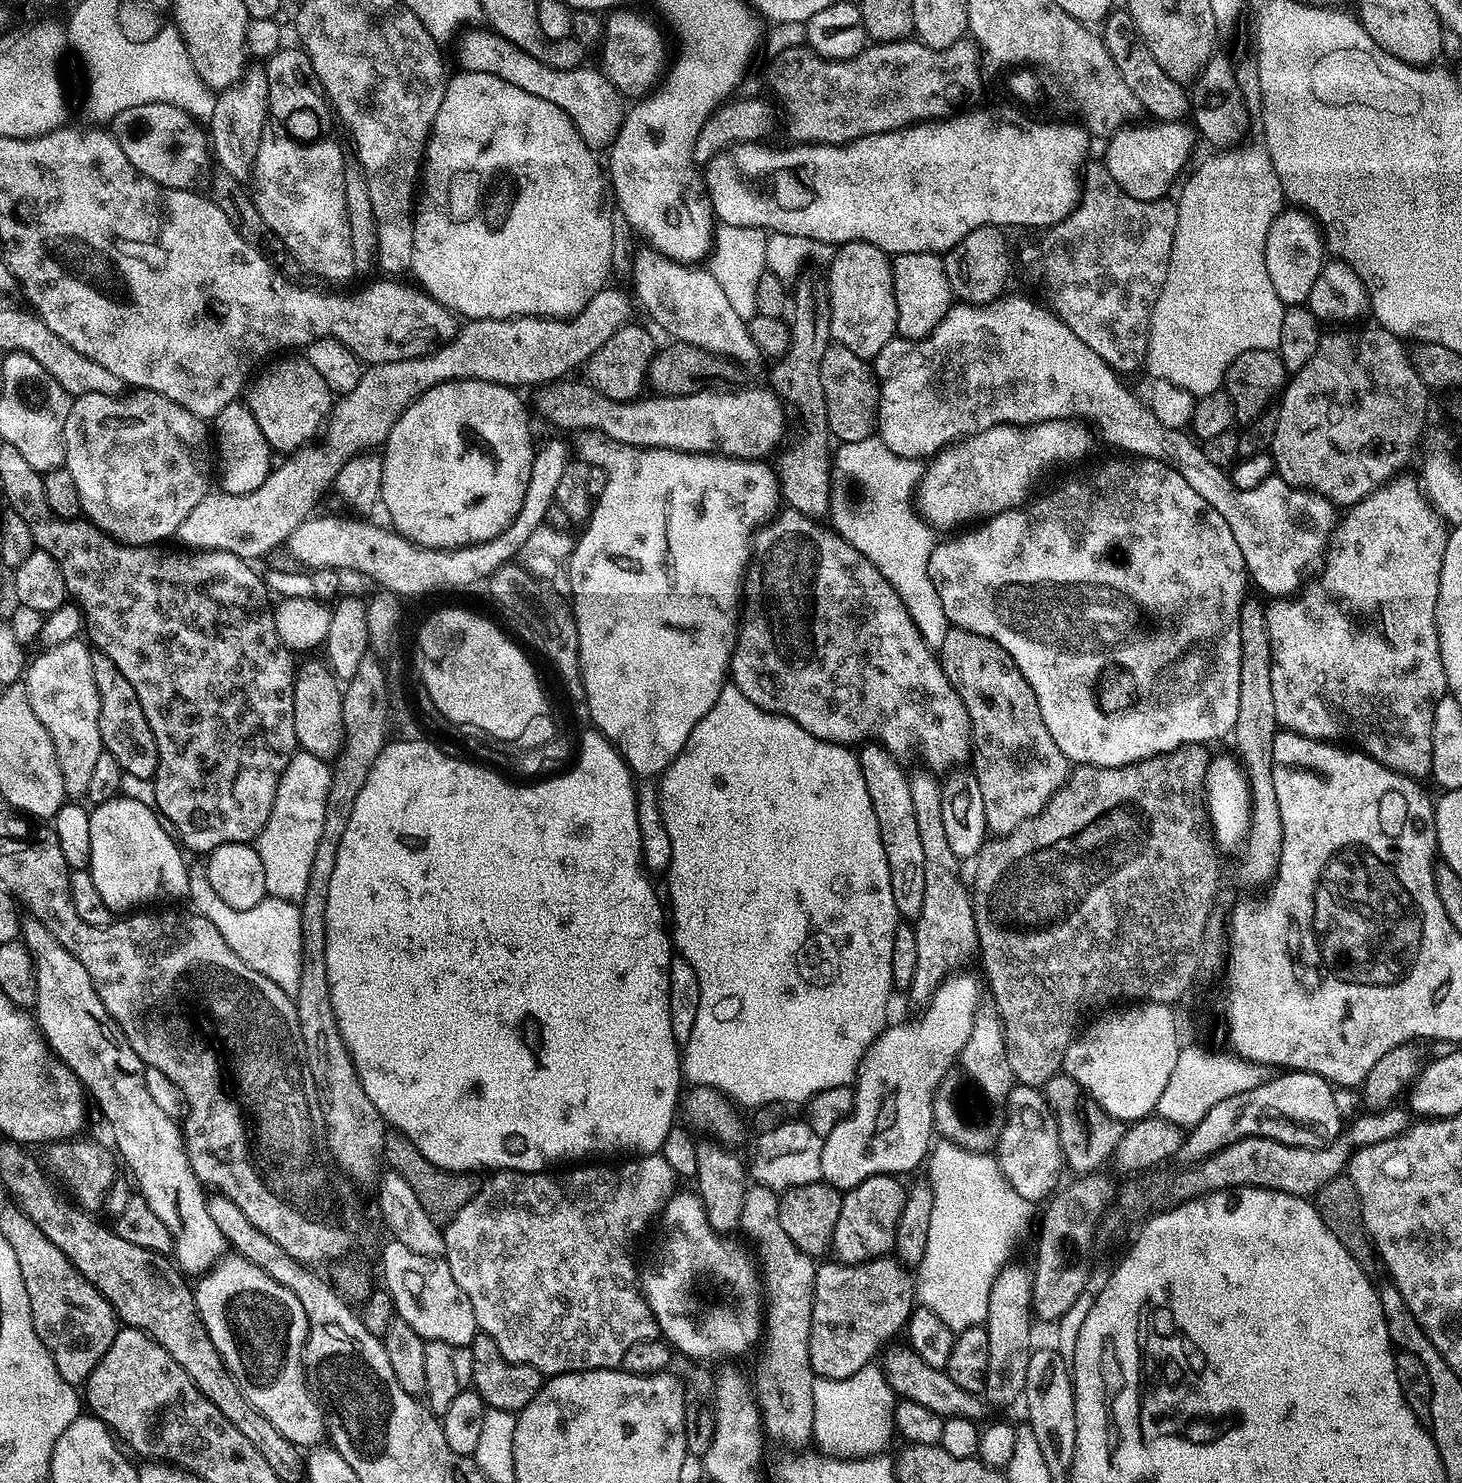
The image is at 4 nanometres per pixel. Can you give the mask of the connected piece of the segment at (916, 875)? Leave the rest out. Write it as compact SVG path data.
M868 742L859 749L862 779L866 781L866 791L874 806L874 818L878 818L878 834L882 834L882 850L886 850L886 862L890 866L890 891L894 894L896 915L901 921L915 922L922 914L922 898L926 894L926 870L922 841L918 835L918 822L914 815L914 802L910 798L910 778L904 774L897 757L890 755L879 742Z

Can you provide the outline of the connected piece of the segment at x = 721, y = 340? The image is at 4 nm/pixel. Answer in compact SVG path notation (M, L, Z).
M649 248L643 251L639 251L634 257L630 282L634 284L636 296L643 308L648 312L653 322L670 335L668 337L677 343L698 346L708 353L714 353L716 356L721 356L740 366L761 363L760 348L754 342L754 338L750 338L748 321L743 320L730 306L730 301L726 299L722 286L715 281L709 269L702 270L700 266L682 265Z

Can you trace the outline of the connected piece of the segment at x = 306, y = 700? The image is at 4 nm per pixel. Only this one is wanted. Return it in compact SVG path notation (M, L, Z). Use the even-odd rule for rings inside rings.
M327 663L304 664L298 668L294 686L294 734L296 743L303 751L314 754L325 762L335 761L344 746L342 726L341 685Z

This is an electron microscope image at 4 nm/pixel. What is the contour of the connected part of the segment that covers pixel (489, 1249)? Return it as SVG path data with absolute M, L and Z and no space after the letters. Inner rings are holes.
M644 1154L639 1158L628 1158L625 1164L620 1164L617 1168L611 1168L608 1164L592 1164L589 1168L580 1168L584 1166L576 1166L573 1172L564 1172L561 1176L551 1176L551 1171L542 1172L510 1172L507 1170L497 1171L487 1181L481 1183L479 1192L476 1193L474 1199L466 1202L466 1206L462 1206L462 1210L458 1212L453 1220L443 1229L444 1233L444 1254L443 1259L448 1261L450 1266L450 1274L454 1274L454 1282L458 1282L458 1286L462 1290L462 1294L466 1294L466 1298L470 1298L470 1306L474 1310L474 1318L479 1331L485 1332L487 1336L494 1342L494 1346L498 1346L498 1350L502 1354L502 1358L506 1358L515 1364L525 1364L526 1366L534 1366L545 1377L560 1376L564 1372L589 1372L590 1370L598 1370L599 1368L620 1368L622 1358L626 1354L626 1350L630 1350L630 1346L634 1346L634 1342L642 1342L643 1340L654 1340L660 1336L660 1327L656 1324L656 1318L652 1313L651 1306L648 1304L647 1297L644 1296L641 1285L638 1283L638 1272L636 1276L636 1264L632 1261L632 1247L636 1244L636 1239L643 1234L648 1228L648 1223L652 1219L659 1217L663 1210L672 1200L674 1193L677 1191L678 1177L674 1170L670 1170L670 1162L666 1162L666 1158L659 1154Z

